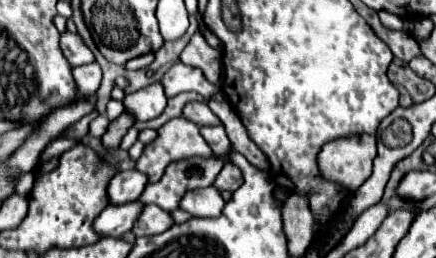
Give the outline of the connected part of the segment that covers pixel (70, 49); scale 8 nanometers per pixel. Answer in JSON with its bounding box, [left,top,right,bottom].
[59,31,95,67]

